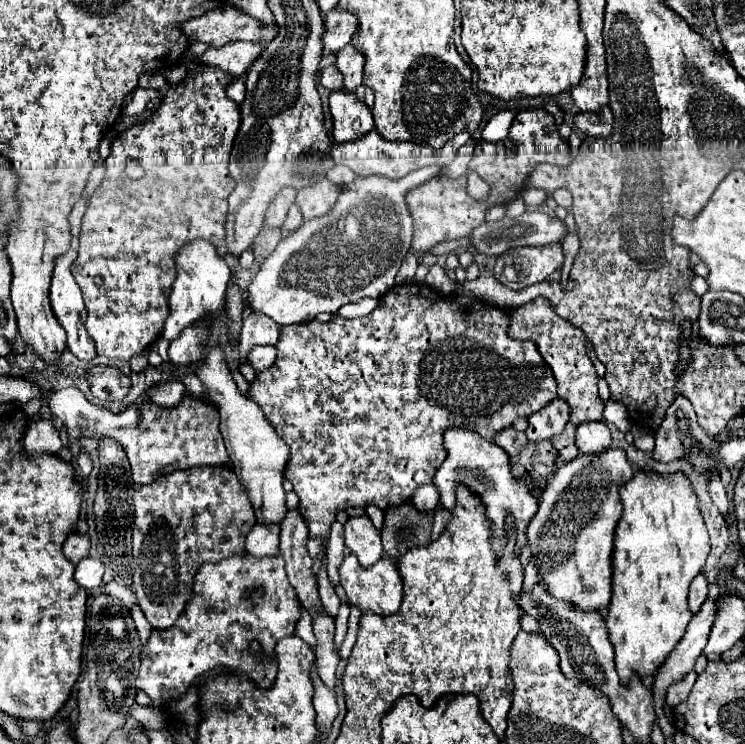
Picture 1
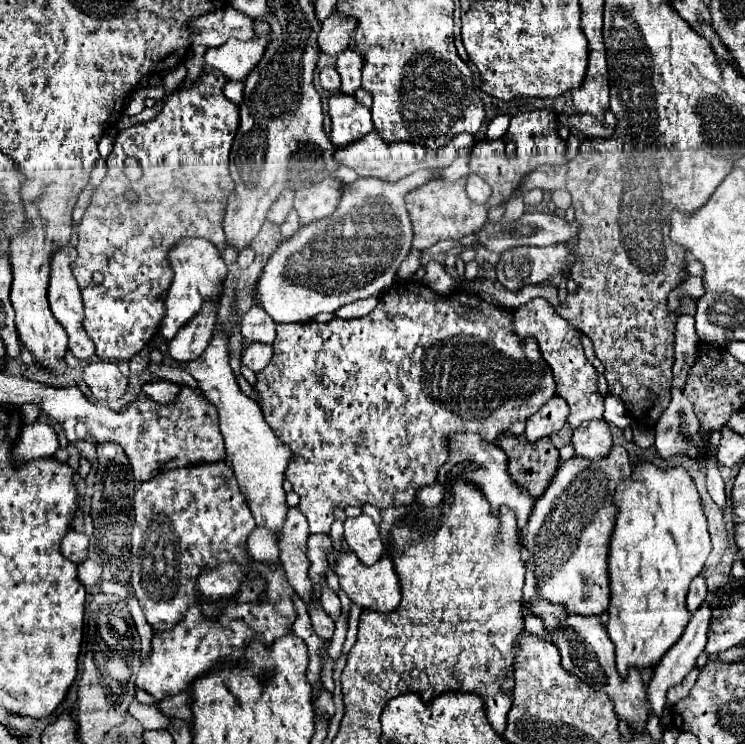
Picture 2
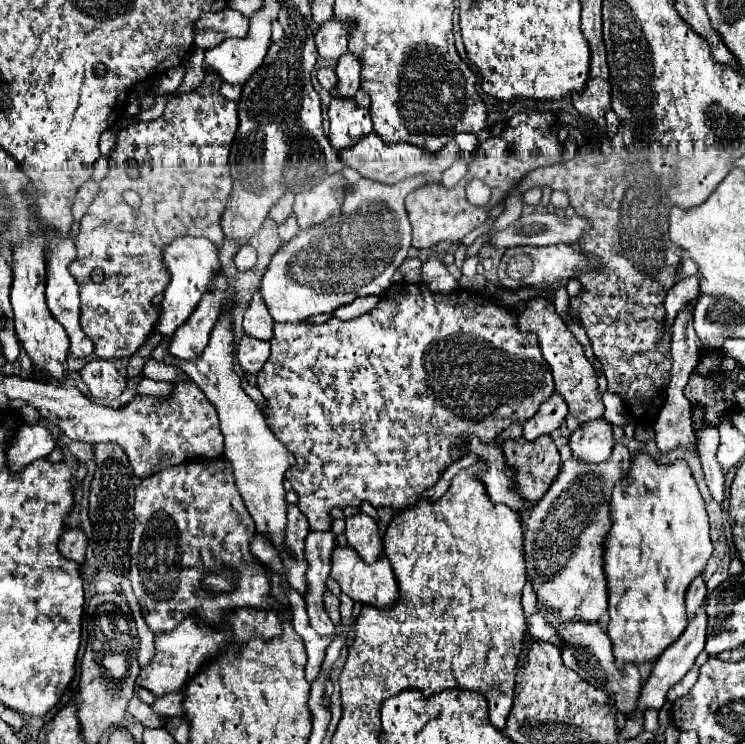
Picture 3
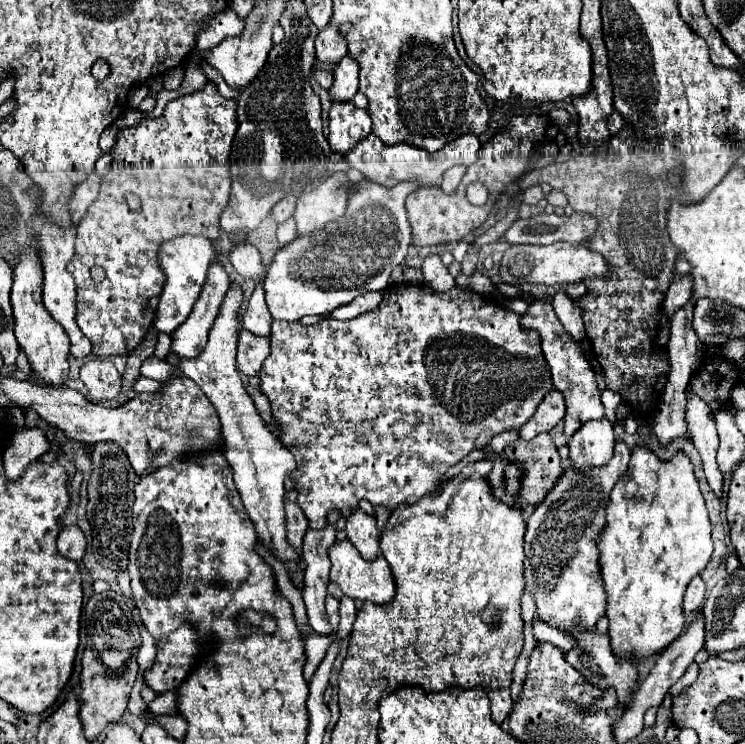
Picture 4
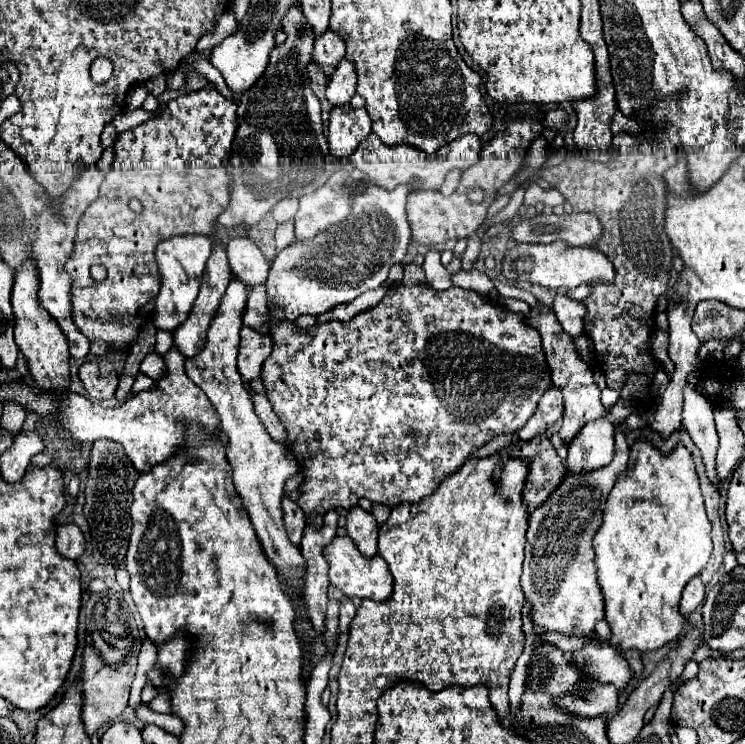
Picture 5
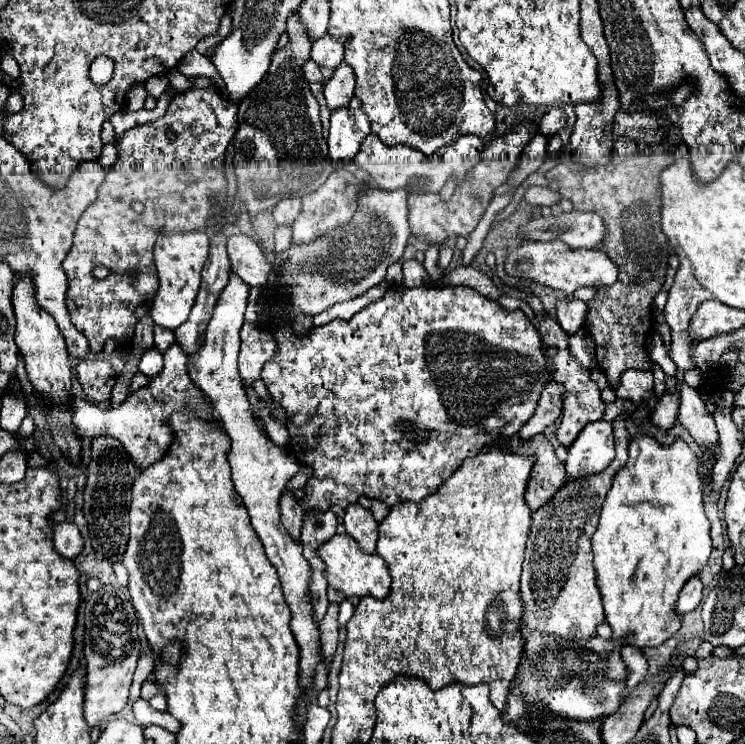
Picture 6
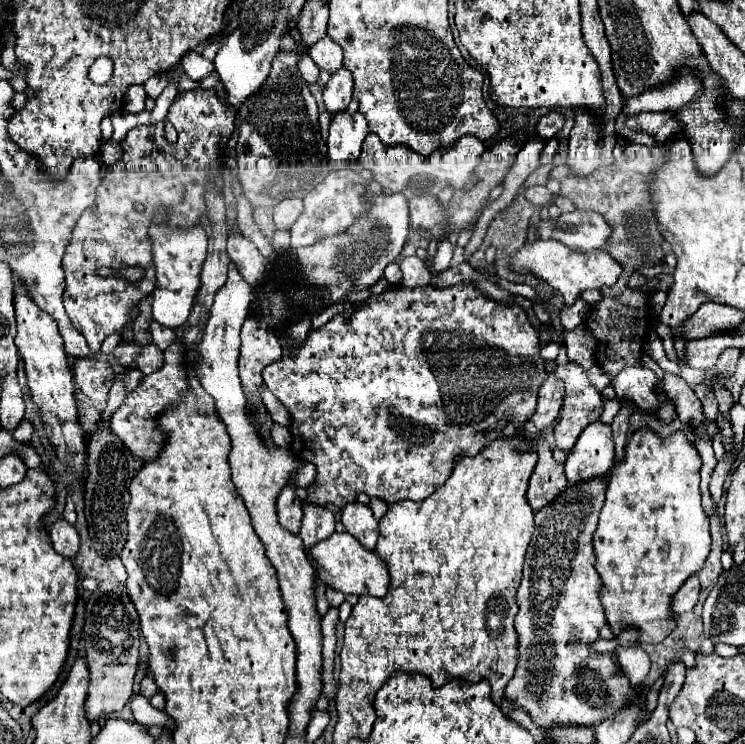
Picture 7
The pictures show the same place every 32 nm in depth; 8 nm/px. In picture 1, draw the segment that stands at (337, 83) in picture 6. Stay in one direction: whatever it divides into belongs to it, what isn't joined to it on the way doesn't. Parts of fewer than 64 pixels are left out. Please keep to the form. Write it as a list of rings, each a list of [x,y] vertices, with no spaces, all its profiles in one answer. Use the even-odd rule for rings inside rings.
[[[348,44],[344,52],[336,54],[336,66],[344,76],[344,90],[354,92],[362,84],[362,66],[364,66],[364,56],[356,52],[354,46]]]

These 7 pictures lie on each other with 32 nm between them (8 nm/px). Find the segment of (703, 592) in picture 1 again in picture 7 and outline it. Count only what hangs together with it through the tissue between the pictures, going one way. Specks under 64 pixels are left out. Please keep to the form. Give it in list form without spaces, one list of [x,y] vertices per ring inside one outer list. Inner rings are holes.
[[[690,576],[690,578],[680,586],[680,590],[676,592],[676,596],[672,596],[672,600],[670,600],[670,610],[672,610],[676,616],[692,610],[694,604],[698,602],[698,594],[700,594],[700,582],[698,582],[696,576]]]

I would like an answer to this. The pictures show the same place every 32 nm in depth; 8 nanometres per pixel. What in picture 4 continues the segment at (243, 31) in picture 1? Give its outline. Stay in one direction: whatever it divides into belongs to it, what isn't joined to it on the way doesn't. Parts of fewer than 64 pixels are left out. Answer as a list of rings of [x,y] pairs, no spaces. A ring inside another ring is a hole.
[[[226,8],[224,12],[220,12],[220,16],[214,16],[212,20],[208,20],[208,28],[204,28],[204,32],[200,32],[198,42],[196,42],[196,50],[206,52],[214,46],[218,46],[224,38],[228,36],[238,36],[244,28],[244,20],[238,18],[238,14],[230,8]]]

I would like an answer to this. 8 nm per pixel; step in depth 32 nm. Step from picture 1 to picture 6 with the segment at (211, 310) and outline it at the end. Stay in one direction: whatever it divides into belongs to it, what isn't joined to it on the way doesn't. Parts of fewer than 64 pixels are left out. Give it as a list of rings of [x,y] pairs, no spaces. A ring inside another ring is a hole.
[[[204,230],[178,232],[178,234],[156,234],[154,244],[154,264],[158,270],[158,292],[152,302],[152,318],[158,326],[176,330],[180,324],[188,320],[190,308],[194,306],[198,288],[200,288],[200,272],[208,258],[208,234]]]

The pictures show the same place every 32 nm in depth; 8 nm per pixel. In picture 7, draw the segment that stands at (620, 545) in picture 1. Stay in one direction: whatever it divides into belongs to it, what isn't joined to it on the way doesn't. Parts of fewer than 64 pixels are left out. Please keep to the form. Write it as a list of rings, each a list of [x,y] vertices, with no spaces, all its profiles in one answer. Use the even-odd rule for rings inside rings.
[[[640,428],[628,436],[624,458],[610,470],[606,500],[594,532],[594,550],[596,570],[604,582],[600,600],[614,634],[632,626],[640,630],[640,644],[656,644],[672,632],[674,616],[670,612],[670,596],[688,576],[704,566],[710,552],[710,520],[704,514],[698,490],[700,468],[702,458],[684,432],[662,438],[650,428]]]

